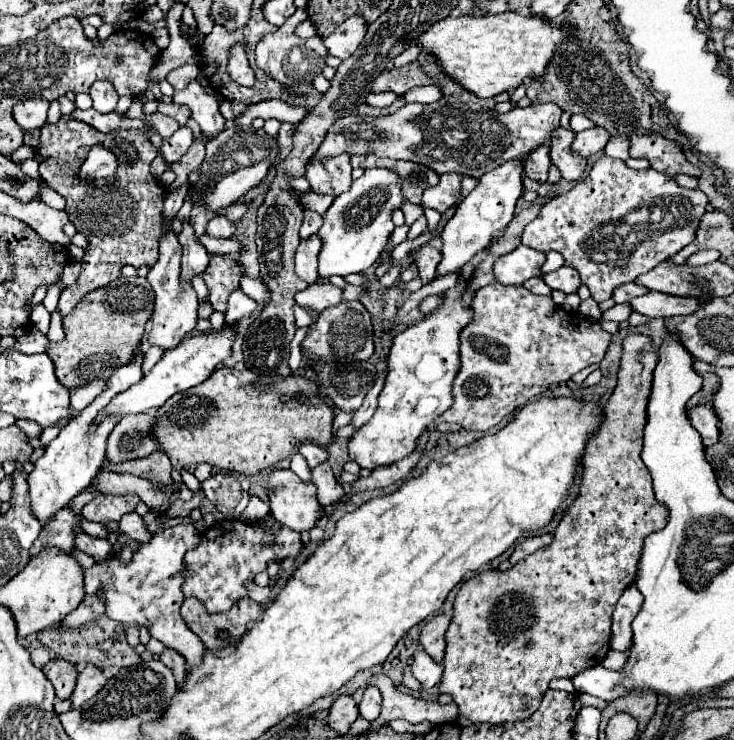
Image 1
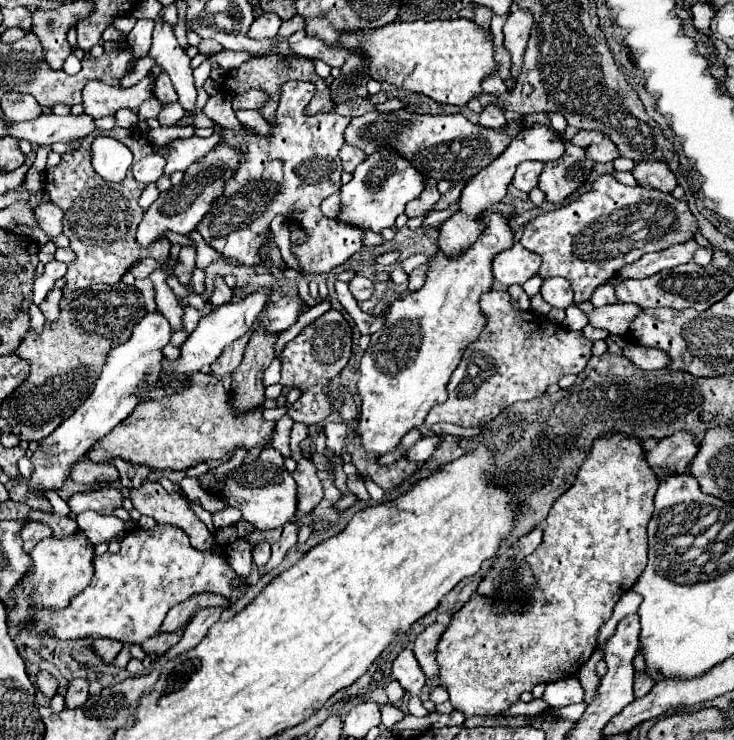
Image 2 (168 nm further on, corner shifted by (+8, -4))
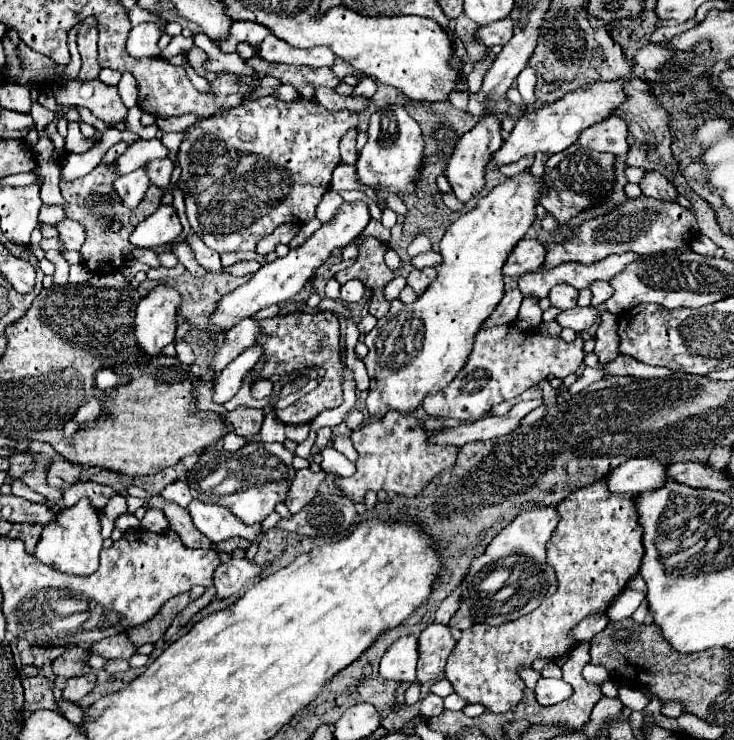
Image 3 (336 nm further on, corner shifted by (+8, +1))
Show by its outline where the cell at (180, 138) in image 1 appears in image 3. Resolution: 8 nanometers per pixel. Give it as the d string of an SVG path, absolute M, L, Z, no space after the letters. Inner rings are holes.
M139 167L127 175L121 175L115 183L113 183L117 195L123 199L123 203L127 207L137 207L139 201L143 199L147 187L149 187L149 175L147 175L147 167Z

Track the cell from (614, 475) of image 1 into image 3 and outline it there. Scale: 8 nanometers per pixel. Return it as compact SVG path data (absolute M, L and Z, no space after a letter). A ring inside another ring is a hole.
M601 477L577 491L573 495L567 495L559 505L559 523L553 531L553 537L547 543L547 563L557 573L557 591L555 595L547 597L533 613L519 617L515 621L491 627L485 623L477 623L461 633L457 639L447 667L445 675L453 683L455 693L465 699L467 703L481 703L489 711L503 713L515 707L523 699L525 683L519 677L519 669L533 667L533 661L537 659L549 659L559 661L563 655L571 653L575 645L579 645L577 639L571 637L571 631L579 621L591 615L603 615L607 607L613 603L613 599L627 587L627 583L639 573L641 557L643 557L643 529L639 525L639 515L635 511L635 495L615 495L607 491L607 477Z

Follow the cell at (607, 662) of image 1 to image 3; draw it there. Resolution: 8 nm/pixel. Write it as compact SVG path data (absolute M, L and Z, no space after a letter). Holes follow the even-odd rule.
M588 663L584 667L582 675L588 682L597 684L599 686L611 678L611 675L604 667L593 665L591 663Z

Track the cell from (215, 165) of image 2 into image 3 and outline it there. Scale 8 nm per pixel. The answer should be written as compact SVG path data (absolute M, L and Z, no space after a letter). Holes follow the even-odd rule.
M173 203L159 205L153 215L149 215L145 221L141 221L135 231L131 233L131 243L141 249L151 249L157 245L173 243L183 233L183 227L179 223L177 211Z

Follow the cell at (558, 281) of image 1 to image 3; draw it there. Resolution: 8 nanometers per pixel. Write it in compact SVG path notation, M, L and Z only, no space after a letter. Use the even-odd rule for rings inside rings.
M559 283L559 287L553 287L551 289L551 295L549 295L549 301L553 307L565 311L565 309L571 309L577 305L577 297L579 297L579 291L567 283Z

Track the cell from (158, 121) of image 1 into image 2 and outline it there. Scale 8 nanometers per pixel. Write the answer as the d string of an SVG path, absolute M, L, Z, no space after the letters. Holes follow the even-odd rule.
M202 112L195 117L187 116L187 118L183 118L179 124L181 126L193 125L196 128L208 128L216 125L213 120L205 116Z

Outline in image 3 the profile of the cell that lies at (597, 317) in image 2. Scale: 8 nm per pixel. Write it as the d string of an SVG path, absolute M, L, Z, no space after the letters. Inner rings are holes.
M591 305L589 307L573 307L573 309L567 309L567 311L561 311L555 321L561 327L571 327L573 331L583 333L595 323L595 319L599 315L601 315L601 309L595 309Z

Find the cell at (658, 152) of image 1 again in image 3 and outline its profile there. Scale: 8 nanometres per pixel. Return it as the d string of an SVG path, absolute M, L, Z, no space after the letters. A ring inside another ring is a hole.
M645 171L645 177L639 183L643 195L653 197L653 199L661 199L661 201L675 201L677 197L677 189L671 181L667 181L663 175L659 175L657 171Z

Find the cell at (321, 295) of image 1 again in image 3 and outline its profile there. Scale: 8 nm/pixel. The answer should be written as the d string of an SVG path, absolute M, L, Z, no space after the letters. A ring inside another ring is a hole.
M257 317L243 319L239 325L235 325L231 331L227 331L227 339L217 349L213 357L213 371L223 371L227 363L231 363L243 349L255 345L255 339L261 335L261 321Z

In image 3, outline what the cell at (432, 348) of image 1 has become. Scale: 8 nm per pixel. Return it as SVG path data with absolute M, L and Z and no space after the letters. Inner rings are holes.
M529 173L511 177L505 183L497 185L489 195L479 199L473 211L461 215L445 231L441 239L443 261L435 267L437 269L435 281L413 303L403 303L399 299L393 299L389 313L381 317L365 337L365 345L369 347L369 353L363 359L363 363L371 379L371 387L365 399L369 415L383 417L387 411L415 413L415 409L421 407L427 395L435 395L443 387L447 387L453 381L453 377L459 373L459 369L467 363L477 331L483 327L483 323L487 321L487 317L493 313L493 309L499 305L503 297L501 267L511 247L519 239L523 239L527 229L531 227L535 219L535 203L539 201L541 193L543 193L543 179L535 179Z

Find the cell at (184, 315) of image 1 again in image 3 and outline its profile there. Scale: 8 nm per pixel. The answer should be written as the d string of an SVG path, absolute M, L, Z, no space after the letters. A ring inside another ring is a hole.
M157 159L157 161L147 163L147 167L149 167L149 179L153 185L161 189L167 189L171 185L171 171L175 167L171 159Z

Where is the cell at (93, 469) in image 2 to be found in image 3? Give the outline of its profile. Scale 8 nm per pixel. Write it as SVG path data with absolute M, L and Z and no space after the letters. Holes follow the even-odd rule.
M55 459L47 473L47 483L57 489L67 489L81 481L81 465L69 463L65 459Z

